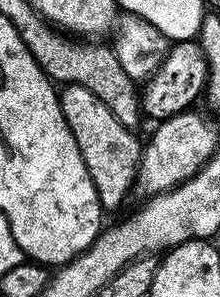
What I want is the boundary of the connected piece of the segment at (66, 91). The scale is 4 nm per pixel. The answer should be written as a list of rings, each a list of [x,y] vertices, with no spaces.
[[[63,85],[59,93],[61,111],[65,115],[65,123],[81,151],[81,159],[85,159],[85,167],[89,171],[89,179],[93,179],[93,187],[97,191],[97,199],[104,210],[115,209],[127,197],[127,192],[132,192],[135,177],[139,173],[139,161],[143,158],[143,145],[135,138],[136,134],[126,129],[89,91],[80,85]]]

